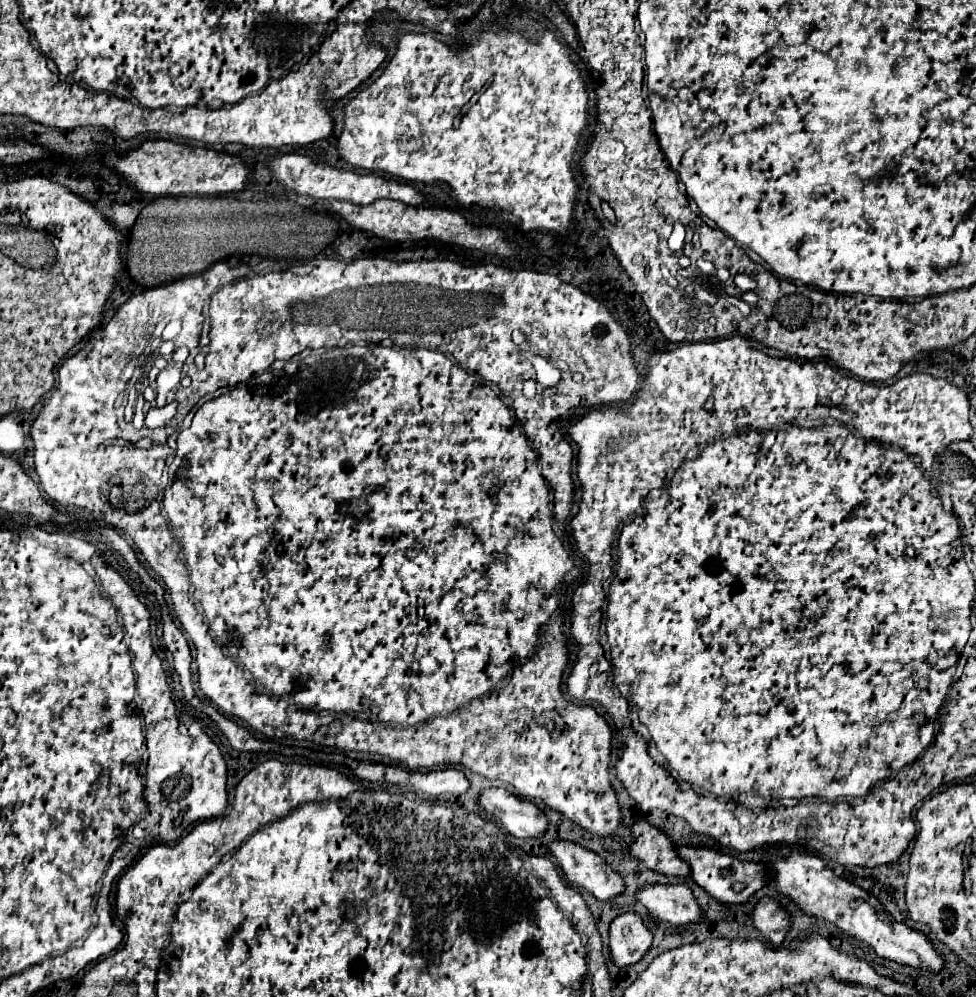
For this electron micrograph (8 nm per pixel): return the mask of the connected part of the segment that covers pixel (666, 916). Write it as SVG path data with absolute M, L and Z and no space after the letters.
M647 883L635 891L635 901L639 901L649 915L671 925L695 923L701 917L701 909L691 889L681 883Z

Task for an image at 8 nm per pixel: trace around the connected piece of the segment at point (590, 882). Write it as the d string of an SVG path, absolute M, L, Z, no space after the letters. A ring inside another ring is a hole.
M561 839L547 843L547 851L559 861L571 885L583 887L603 901L623 893L623 879L597 853Z

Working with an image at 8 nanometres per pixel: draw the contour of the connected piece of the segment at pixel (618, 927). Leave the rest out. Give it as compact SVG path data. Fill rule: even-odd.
M627 913L615 917L609 927L609 951L617 967L627 967L637 963L651 947L653 935L643 925L637 913Z

